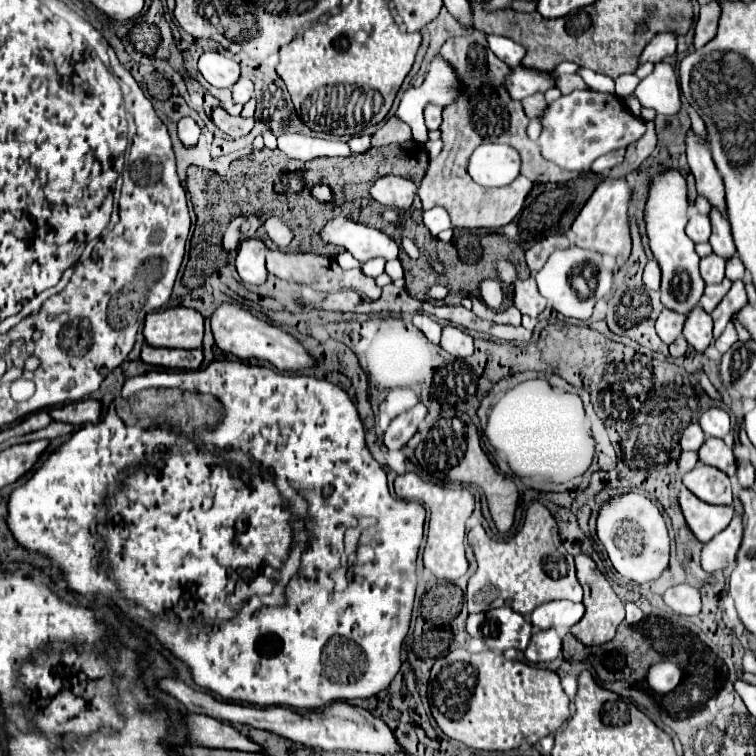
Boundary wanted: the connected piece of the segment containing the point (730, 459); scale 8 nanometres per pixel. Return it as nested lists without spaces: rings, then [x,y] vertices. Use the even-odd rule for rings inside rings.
[[[708,438],[702,448],[698,450],[698,456],[700,456],[700,462],[704,464],[710,464],[710,466],[716,466],[720,468],[722,472],[726,472],[728,476],[734,476],[736,474],[736,458],[734,458],[734,452],[732,448],[720,440],[720,438]]]

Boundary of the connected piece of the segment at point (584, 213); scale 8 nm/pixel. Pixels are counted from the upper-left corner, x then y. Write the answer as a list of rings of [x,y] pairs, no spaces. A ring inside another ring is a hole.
[[[604,180],[596,192],[590,196],[590,200],[580,210],[578,218],[572,224],[574,244],[584,250],[594,250],[598,254],[608,254],[614,258],[622,258],[622,262],[628,260],[632,250],[632,236],[630,236],[630,224],[628,224],[628,202],[630,202],[630,188],[626,180]]]

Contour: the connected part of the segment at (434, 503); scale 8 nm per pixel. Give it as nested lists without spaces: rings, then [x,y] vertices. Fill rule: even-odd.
[[[414,472],[396,476],[394,492],[404,500],[422,502],[430,510],[428,540],[424,548],[424,566],[444,580],[458,580],[460,576],[464,576],[468,570],[468,560],[464,552],[464,532],[466,532],[466,520],[474,510],[474,496],[466,488],[442,488],[436,484],[428,484]]]

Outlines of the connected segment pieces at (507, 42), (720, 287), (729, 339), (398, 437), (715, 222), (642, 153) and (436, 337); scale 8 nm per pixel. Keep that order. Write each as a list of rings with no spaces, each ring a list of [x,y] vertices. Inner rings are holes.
[[[488,34],[486,40],[488,40],[490,50],[492,50],[492,52],[502,60],[502,62],[506,62],[510,68],[520,66],[522,58],[526,56],[526,52],[524,52],[526,48],[520,46],[520,44],[516,44],[516,42],[510,40],[510,38]]]
[[[726,278],[720,284],[706,286],[706,290],[702,294],[702,300],[700,300],[700,306],[710,314],[720,304],[720,300],[726,296],[726,292],[730,290],[730,286],[732,286],[732,282],[728,282]]]
[[[730,321],[721,336],[715,340],[714,346],[722,354],[722,351],[729,350],[730,346],[738,340],[739,338],[734,323]]]
[[[418,402],[412,410],[396,416],[384,434],[384,446],[388,450],[400,450],[416,434],[418,424],[424,420],[424,416],[426,406],[422,402]]]
[[[712,208],[710,220],[712,220],[712,236],[710,236],[710,244],[712,244],[714,254],[722,256],[724,260],[734,258],[736,248],[734,248],[734,240],[730,240],[730,222],[728,222],[728,218],[718,216],[718,212],[714,212],[714,208]]]
[[[646,120],[646,136],[642,136],[642,140],[638,140],[638,144],[632,144],[626,152],[626,158],[620,166],[616,166],[614,170],[610,170],[610,178],[624,178],[628,172],[636,170],[654,150],[656,146],[656,132],[654,132],[654,122]]]
[[[416,314],[412,318],[412,324],[432,342],[432,344],[438,344],[440,342],[440,324],[434,322],[430,316],[422,316],[422,314]]]

